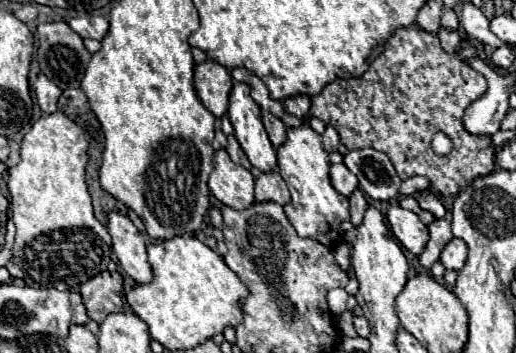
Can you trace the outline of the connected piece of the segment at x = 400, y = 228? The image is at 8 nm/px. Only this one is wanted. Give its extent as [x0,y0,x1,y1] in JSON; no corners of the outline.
[387,204,429,256]

